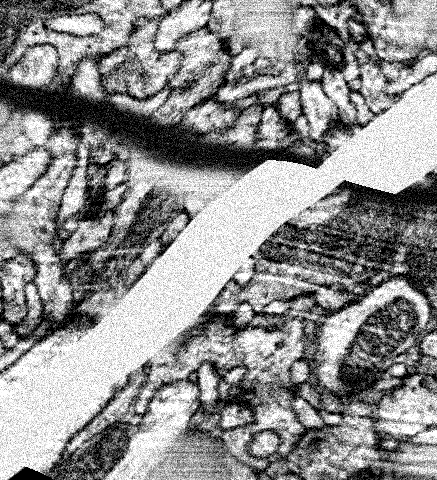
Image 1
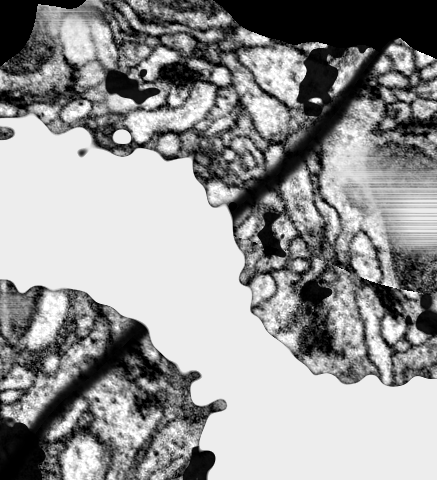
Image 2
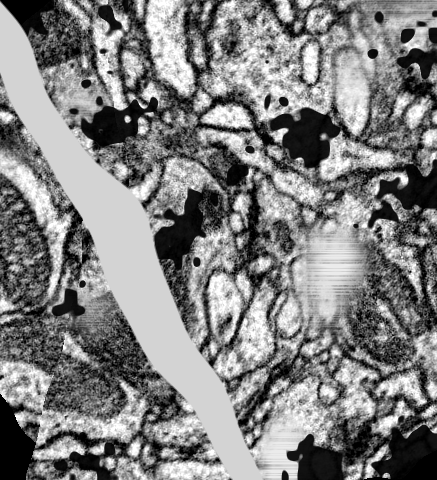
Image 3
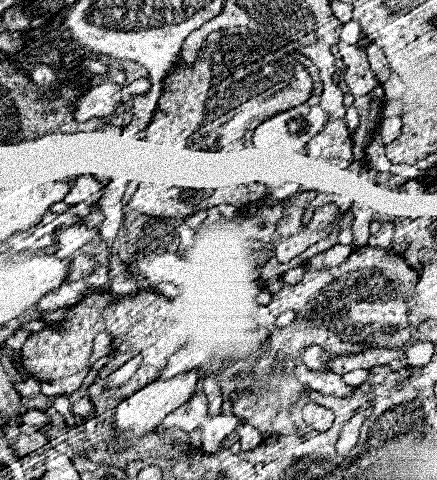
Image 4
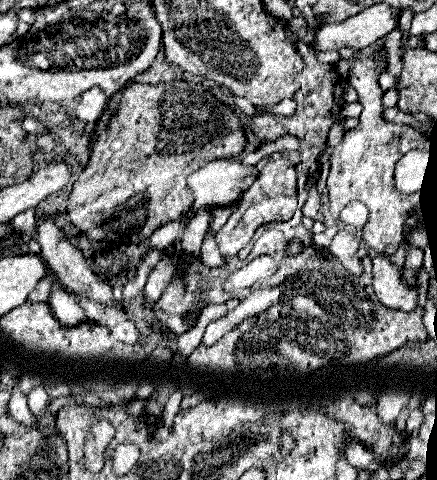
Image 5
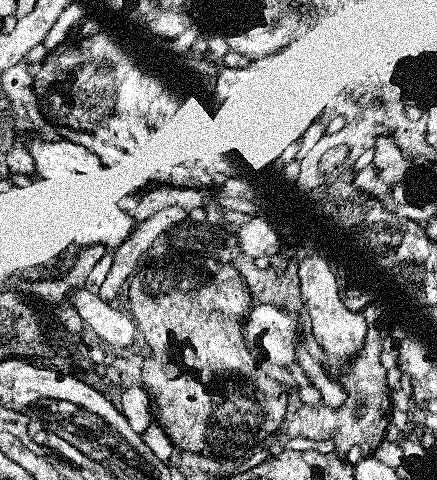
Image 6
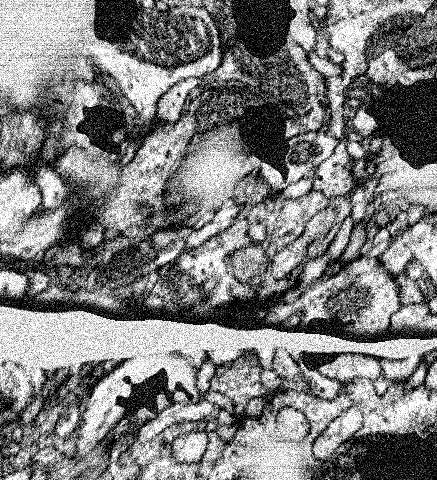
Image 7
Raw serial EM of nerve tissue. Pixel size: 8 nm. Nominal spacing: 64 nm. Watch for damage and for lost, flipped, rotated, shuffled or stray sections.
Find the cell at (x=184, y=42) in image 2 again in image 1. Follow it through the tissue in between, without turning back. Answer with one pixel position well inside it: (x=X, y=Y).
(x=358, y=32)

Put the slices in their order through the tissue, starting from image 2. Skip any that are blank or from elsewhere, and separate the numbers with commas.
2, 1, 7, 4, 3, 5, 6

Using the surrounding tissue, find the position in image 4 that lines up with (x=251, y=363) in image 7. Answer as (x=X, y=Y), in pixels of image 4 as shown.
(x=269, y=379)

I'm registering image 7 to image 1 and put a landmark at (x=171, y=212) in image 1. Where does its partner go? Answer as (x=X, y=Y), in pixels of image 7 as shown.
(x=126, y=255)

